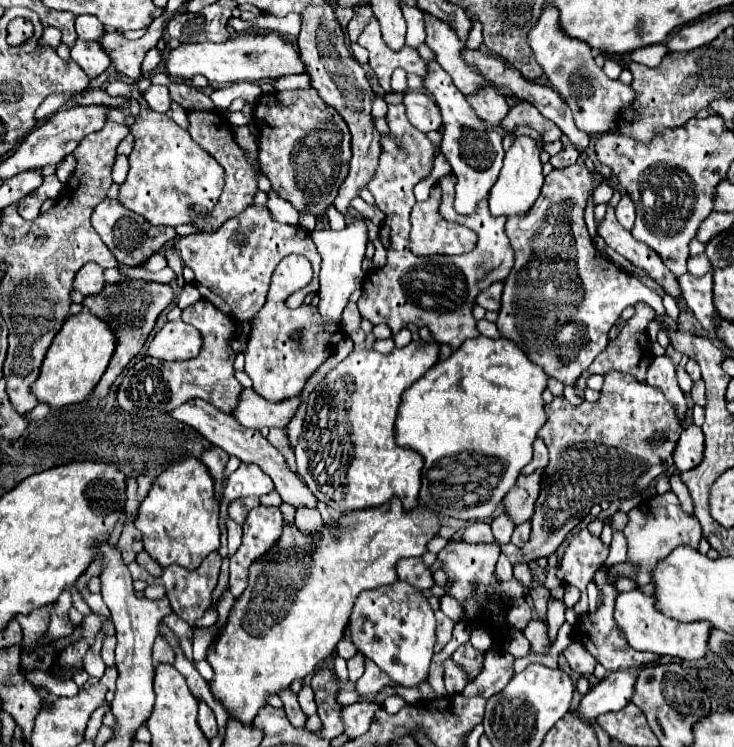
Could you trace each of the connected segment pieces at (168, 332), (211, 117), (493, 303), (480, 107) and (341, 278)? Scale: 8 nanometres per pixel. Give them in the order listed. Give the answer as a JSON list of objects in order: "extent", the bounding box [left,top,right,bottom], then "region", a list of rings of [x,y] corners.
[{"extent":[147,320,201,360],"region":[[[183,320],[165,322],[153,336],[147,356],[159,360],[191,360],[201,352],[201,332]]]},{"extent":[187,112,259,230],"region":[[[187,112],[189,116],[189,132],[191,132],[191,138],[203,148],[207,150],[223,168],[225,168],[225,190],[219,198],[219,204],[215,206],[215,212],[211,212],[209,216],[205,218],[197,218],[195,226],[197,230],[215,230],[219,228],[227,218],[235,216],[235,214],[241,214],[247,206],[253,204],[253,198],[259,190],[257,186],[257,168],[247,160],[245,152],[239,148],[239,144],[235,142],[233,134],[231,134],[231,128],[229,126],[219,126],[219,114],[217,112]]]},{"extent":[477,282,503,310],"region":[[[495,282],[487,290],[483,290],[483,294],[479,294],[477,304],[483,306],[485,310],[499,310],[499,306],[501,306],[501,292],[503,292],[503,282]]]},{"extent":[465,86,509,126],"region":[[[483,86],[481,90],[477,90],[477,94],[469,94],[465,98],[479,118],[483,118],[495,126],[499,126],[503,116],[507,116],[509,104],[507,104],[505,96],[499,94],[497,90],[493,90],[491,86]]]},{"extent":[311,218,367,328],"region":[[[357,218],[339,232],[325,230],[325,228],[315,228],[311,232],[311,238],[317,246],[317,252],[323,258],[321,274],[319,274],[319,282],[321,282],[319,298],[321,298],[321,302],[319,302],[317,310],[319,310],[319,316],[323,318],[325,328],[327,326],[339,326],[341,312],[347,306],[351,292],[363,286],[365,272],[361,270],[361,260],[365,256],[365,246],[367,246],[367,228],[365,228],[363,218]]]}]

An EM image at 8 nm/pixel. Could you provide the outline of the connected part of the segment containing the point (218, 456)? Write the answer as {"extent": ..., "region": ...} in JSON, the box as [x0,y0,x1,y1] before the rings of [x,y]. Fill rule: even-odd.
{"extent":[201,448,227,502],"region":[[[211,448],[207,452],[203,452],[201,456],[201,462],[209,468],[209,474],[215,482],[215,498],[221,502],[221,486],[223,486],[223,472],[225,472],[225,466],[227,466],[227,452],[225,450],[219,450],[219,448]]]}

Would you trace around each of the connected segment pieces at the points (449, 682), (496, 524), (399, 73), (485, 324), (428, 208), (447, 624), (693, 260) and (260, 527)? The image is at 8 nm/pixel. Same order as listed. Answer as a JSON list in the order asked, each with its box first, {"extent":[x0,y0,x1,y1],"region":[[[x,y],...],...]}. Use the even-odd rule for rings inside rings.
[{"extent":[443,658,467,694],"region":[[[447,658],[443,662],[445,668],[445,688],[449,694],[459,694],[463,690],[463,686],[467,686],[467,672],[463,666],[459,666],[457,662],[453,662],[453,658]]]},{"extent":[491,512,513,544],"region":[[[507,512],[499,514],[499,516],[491,522],[491,528],[493,528],[495,538],[497,538],[499,544],[507,544],[507,542],[509,542],[509,538],[511,538],[511,534],[513,534],[513,522],[509,520],[509,514],[507,514]]]},{"extent":[391,68,407,92],"region":[[[398,68],[393,72],[391,88],[393,92],[403,92],[407,90],[407,73],[403,69]]]},{"extent":[477,318,501,339],"region":[[[485,318],[477,322],[477,329],[481,335],[489,338],[497,339],[501,336],[496,324],[486,320]]]},{"extent":[411,184,477,256],"region":[[[435,184],[425,202],[417,202],[411,212],[411,250],[419,256],[431,254],[463,254],[475,248],[477,236],[473,230],[459,226],[455,222],[433,222],[433,216],[425,212],[435,212],[439,206],[441,188]]]},{"extent":[435,610,455,652],"region":[[[439,610],[435,612],[437,618],[437,642],[435,642],[435,652],[441,652],[443,646],[451,640],[451,630],[455,622],[451,618],[439,618]]]},{"extent":[687,254,711,278],"region":[[[699,254],[699,256],[691,256],[689,258],[689,264],[687,264],[687,272],[695,278],[699,276],[705,276],[707,272],[711,272],[711,264],[709,264],[709,258],[705,254]]]},{"extent":[229,506,283,598],"region":[[[257,506],[249,512],[243,524],[243,544],[231,556],[229,590],[235,598],[243,594],[249,580],[249,568],[263,558],[279,540],[283,532],[283,516],[279,508]]]}]

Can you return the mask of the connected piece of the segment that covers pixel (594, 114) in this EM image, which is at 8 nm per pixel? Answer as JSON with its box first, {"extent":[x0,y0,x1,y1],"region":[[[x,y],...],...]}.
{"extent":[529,6,635,134],"region":[[[549,6],[543,8],[539,22],[531,30],[529,46],[533,48],[535,58],[545,70],[553,88],[559,90],[559,94],[563,94],[565,102],[571,106],[579,130],[587,134],[605,132],[613,124],[613,108],[615,114],[619,114],[623,106],[631,106],[635,98],[633,88],[621,84],[619,80],[607,78],[605,72],[595,64],[593,52],[585,42],[575,42],[573,38],[559,34],[559,14],[555,14],[555,10],[551,10]]]}

